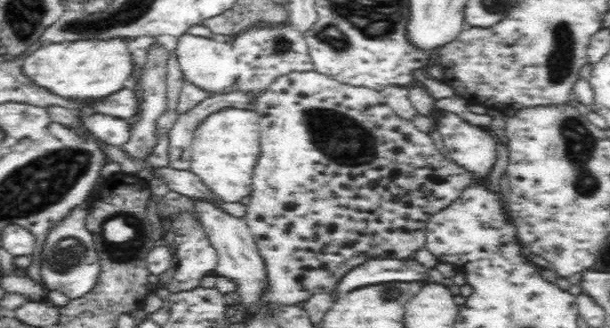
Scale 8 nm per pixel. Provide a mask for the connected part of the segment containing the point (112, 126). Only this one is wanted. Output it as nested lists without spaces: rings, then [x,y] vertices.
[[[81,114],[85,126],[97,136],[102,143],[113,147],[122,147],[129,141],[130,130],[127,120],[103,114]]]

